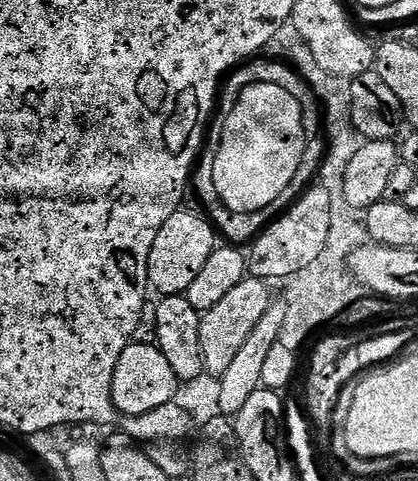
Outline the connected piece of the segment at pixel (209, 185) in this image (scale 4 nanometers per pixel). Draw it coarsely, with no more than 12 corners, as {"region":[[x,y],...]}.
{"region":[[327,139],[306,140],[300,168],[276,205],[232,212],[214,187],[214,150],[203,149],[192,190],[227,243],[254,239],[306,193]]}

